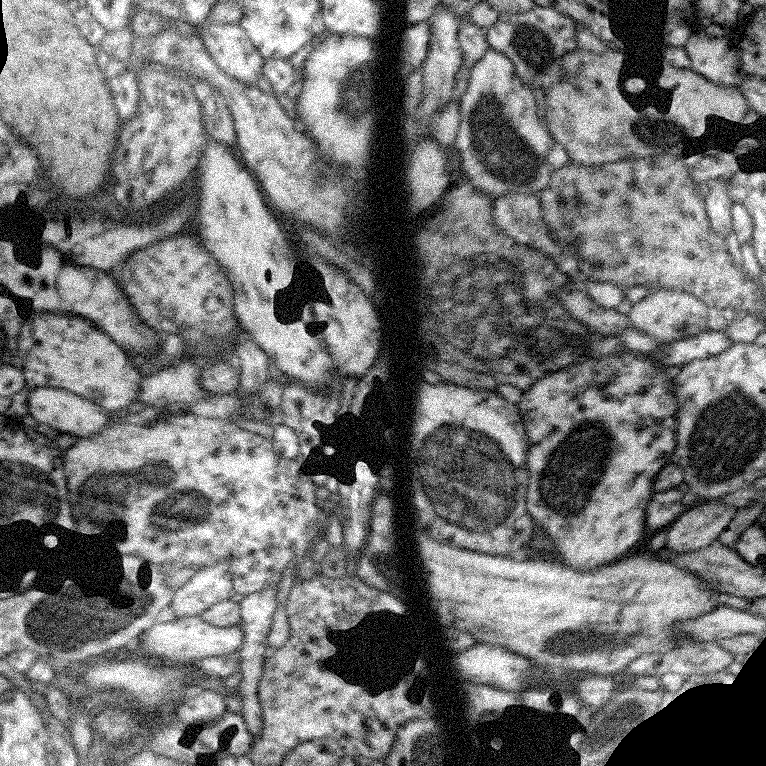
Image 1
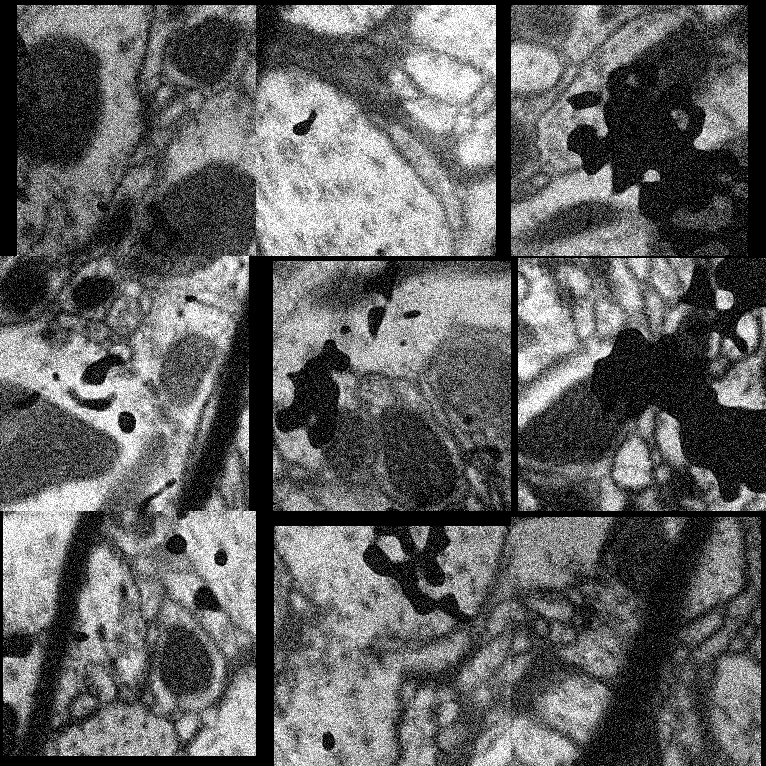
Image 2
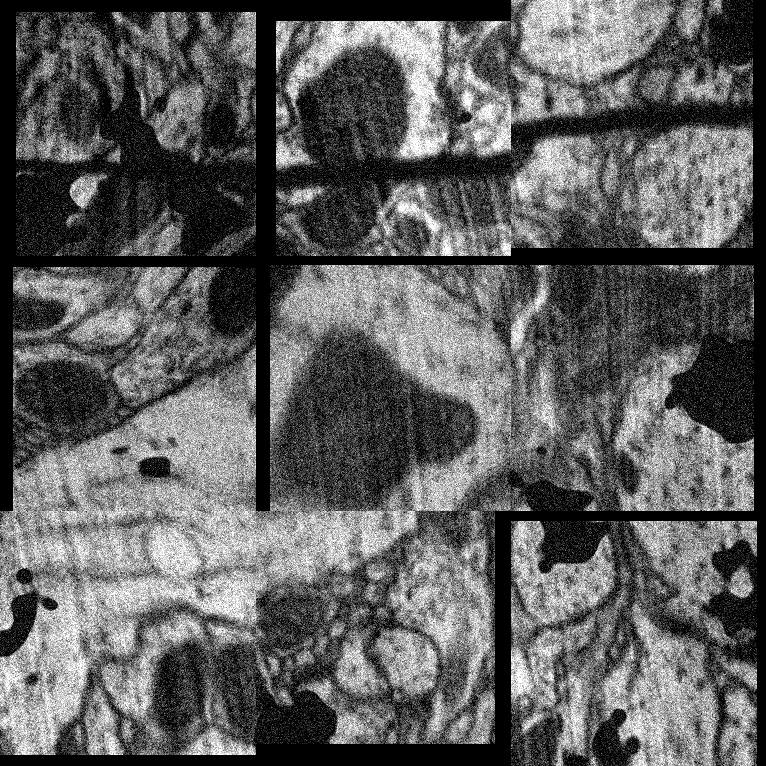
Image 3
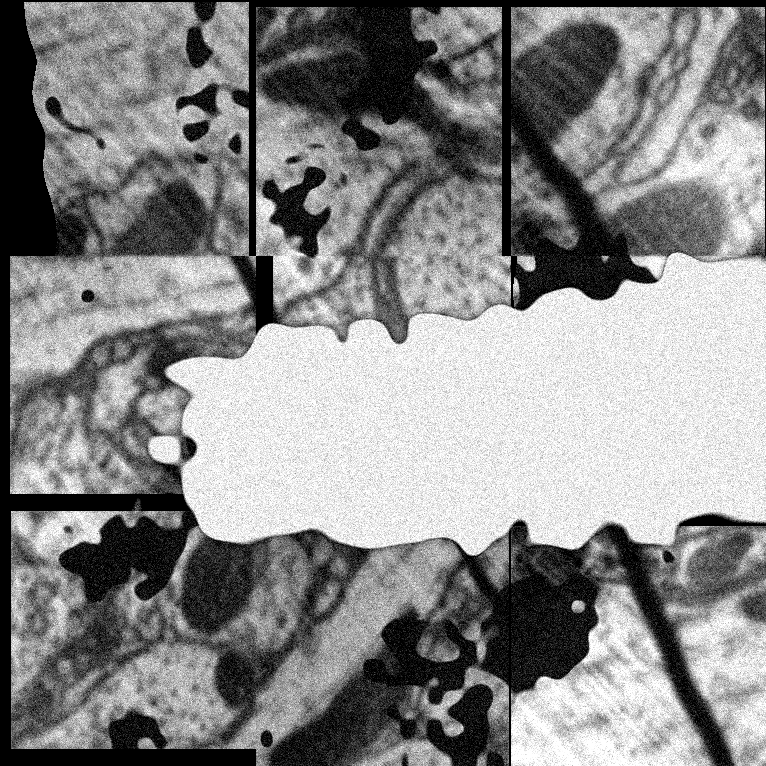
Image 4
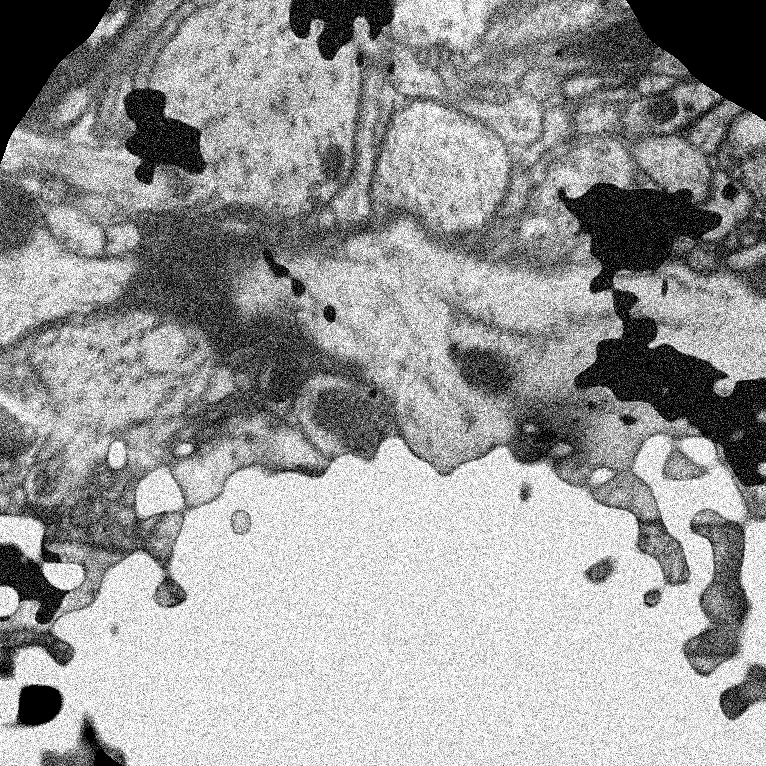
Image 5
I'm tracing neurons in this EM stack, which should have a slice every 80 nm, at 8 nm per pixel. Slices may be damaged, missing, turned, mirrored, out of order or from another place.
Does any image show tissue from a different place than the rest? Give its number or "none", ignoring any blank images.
1

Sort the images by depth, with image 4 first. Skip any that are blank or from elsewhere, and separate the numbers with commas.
4, 5, 3, 2

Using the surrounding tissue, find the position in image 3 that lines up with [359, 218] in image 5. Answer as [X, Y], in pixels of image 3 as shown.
[590, 451]

